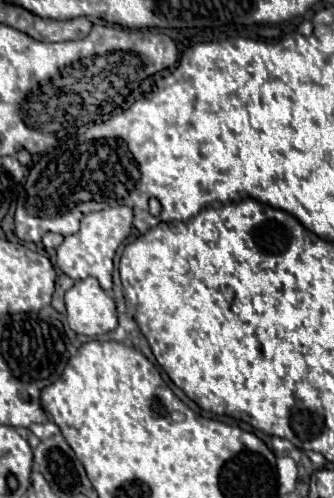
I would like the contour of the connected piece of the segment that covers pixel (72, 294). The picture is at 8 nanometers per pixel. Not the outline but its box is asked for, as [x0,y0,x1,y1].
[66,278,118,336]

